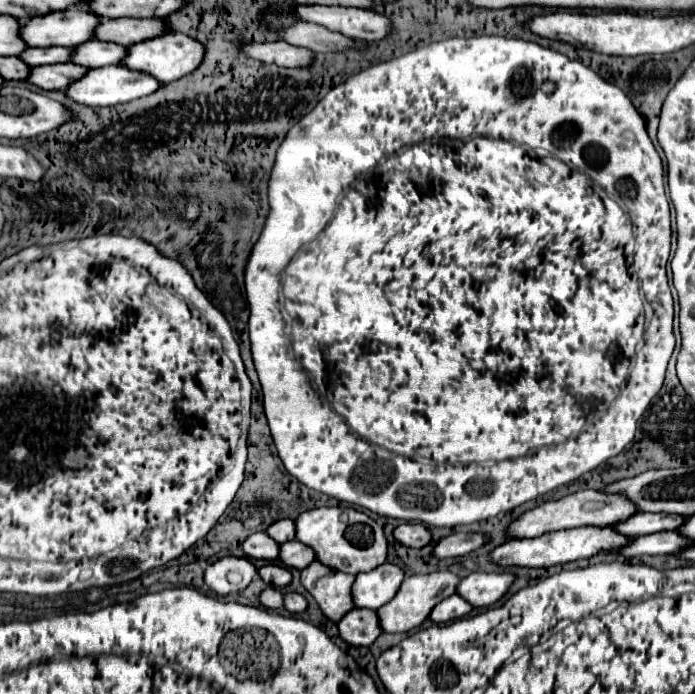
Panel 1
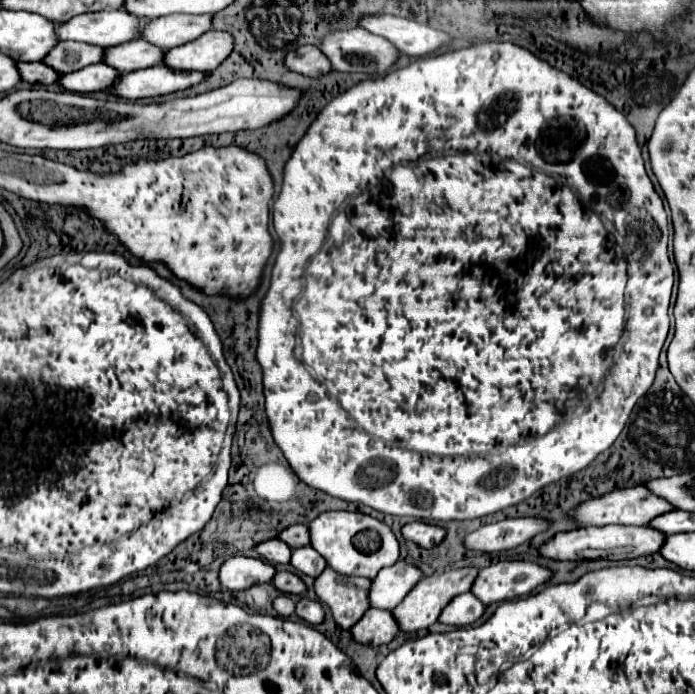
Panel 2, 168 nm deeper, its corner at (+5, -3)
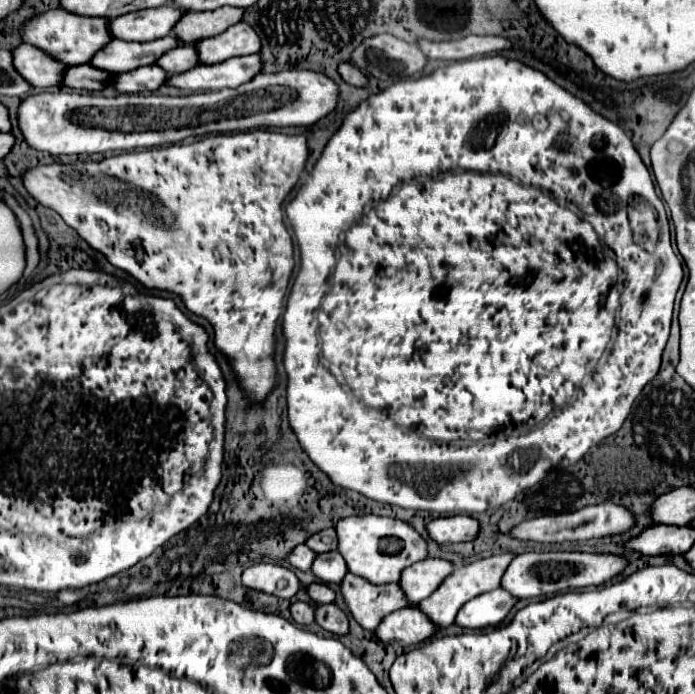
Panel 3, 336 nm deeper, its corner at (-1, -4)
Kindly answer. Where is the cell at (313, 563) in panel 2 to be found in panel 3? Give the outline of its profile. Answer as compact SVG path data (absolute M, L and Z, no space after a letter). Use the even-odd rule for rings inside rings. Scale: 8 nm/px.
M325 552L317 554L311 572L327 584L341 584L347 574L347 564L339 552Z

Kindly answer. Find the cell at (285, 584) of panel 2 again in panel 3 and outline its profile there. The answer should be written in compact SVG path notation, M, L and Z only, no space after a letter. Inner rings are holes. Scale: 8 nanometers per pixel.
M311 584L309 586L309 596L317 604L331 604L331 602L335 602L335 592L327 584Z

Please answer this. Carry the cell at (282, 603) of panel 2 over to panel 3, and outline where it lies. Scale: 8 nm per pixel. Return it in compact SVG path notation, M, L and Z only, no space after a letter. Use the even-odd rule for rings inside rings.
M297 602L291 606L291 616L297 624L301 626L309 626L315 622L315 608L309 606L309 604L303 604L303 602Z

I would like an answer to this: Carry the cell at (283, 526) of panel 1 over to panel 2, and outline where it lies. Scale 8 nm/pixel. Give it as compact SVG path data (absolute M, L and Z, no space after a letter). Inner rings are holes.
M291 525L279 533L279 539L283 539L291 549L303 547L309 543L309 529L307 525Z

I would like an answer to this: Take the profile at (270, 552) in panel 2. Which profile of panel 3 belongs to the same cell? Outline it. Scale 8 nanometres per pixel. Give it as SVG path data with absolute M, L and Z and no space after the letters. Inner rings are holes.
M301 544L301 546L297 546L291 554L289 554L289 562L291 562L291 566L295 566L295 568L299 568L299 570L309 570L311 568L311 564L313 564L313 560L315 560L315 552L309 548L309 546L305 546L305 544Z

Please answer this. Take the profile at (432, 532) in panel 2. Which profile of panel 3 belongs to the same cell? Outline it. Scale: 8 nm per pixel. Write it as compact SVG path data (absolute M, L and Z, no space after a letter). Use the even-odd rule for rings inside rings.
M457 514L457 516L447 516L447 518L437 518L427 526L429 536L439 542L471 542L479 536L481 524L479 520L475 520L473 516L465 516L465 514Z

